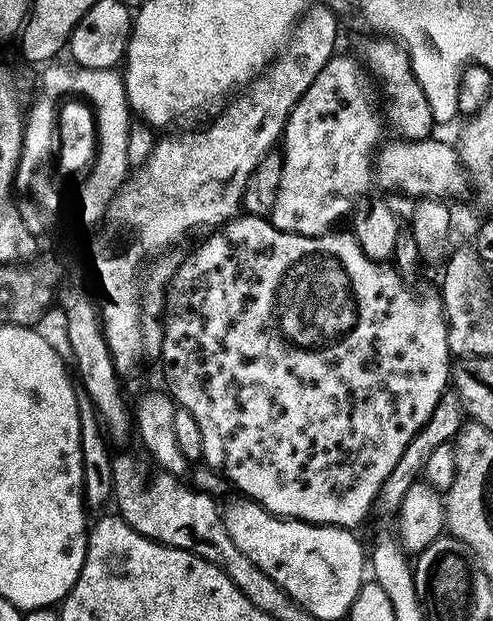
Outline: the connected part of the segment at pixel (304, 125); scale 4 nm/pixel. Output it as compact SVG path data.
M335 53L334 57L320 68L320 76L312 80L304 96L292 108L286 121L286 128L280 139L282 175L280 188L276 192L276 204L269 219L278 230L289 234L325 234L333 222L353 211L356 203L367 193L366 190L376 178L375 154L383 141L382 124L384 114L374 103L376 86L365 65L350 54Z

